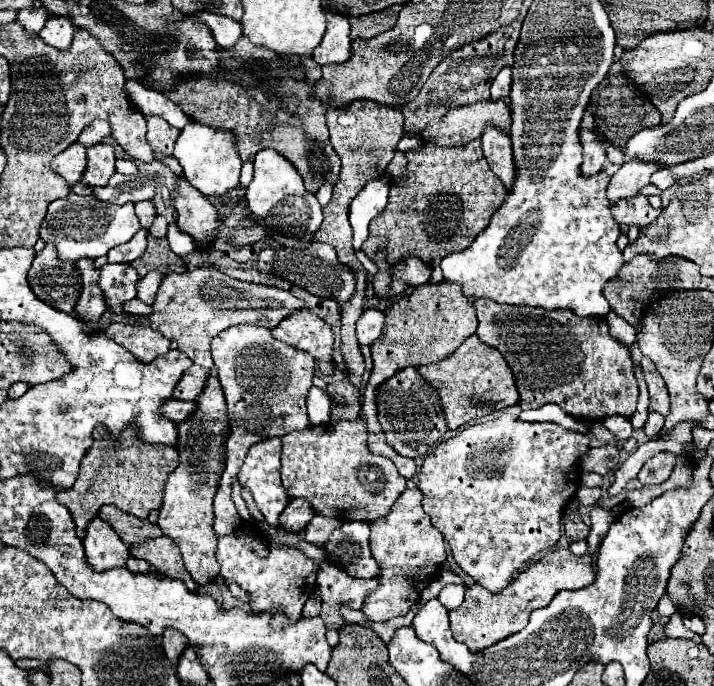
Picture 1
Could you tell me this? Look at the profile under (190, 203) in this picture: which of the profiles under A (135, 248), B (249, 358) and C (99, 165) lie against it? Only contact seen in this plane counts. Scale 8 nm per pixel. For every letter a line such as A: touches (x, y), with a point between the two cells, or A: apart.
A: apart
B: apart
C: apart

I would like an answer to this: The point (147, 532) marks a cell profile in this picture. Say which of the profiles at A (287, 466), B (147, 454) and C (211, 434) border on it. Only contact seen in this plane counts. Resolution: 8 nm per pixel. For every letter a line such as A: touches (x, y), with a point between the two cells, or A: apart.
A: apart
B: touches (121, 510)
C: touches (160, 528)

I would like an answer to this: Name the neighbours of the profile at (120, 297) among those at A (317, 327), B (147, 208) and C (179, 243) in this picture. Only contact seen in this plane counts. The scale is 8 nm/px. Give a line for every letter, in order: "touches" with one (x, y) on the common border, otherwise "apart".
A: apart
B: apart
C: apart

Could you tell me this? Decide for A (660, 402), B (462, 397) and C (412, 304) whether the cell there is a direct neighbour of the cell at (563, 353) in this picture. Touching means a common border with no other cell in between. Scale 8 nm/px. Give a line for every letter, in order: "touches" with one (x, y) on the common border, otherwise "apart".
A: touches (630, 355)
B: touches (505, 361)
C: touches (476, 316)

